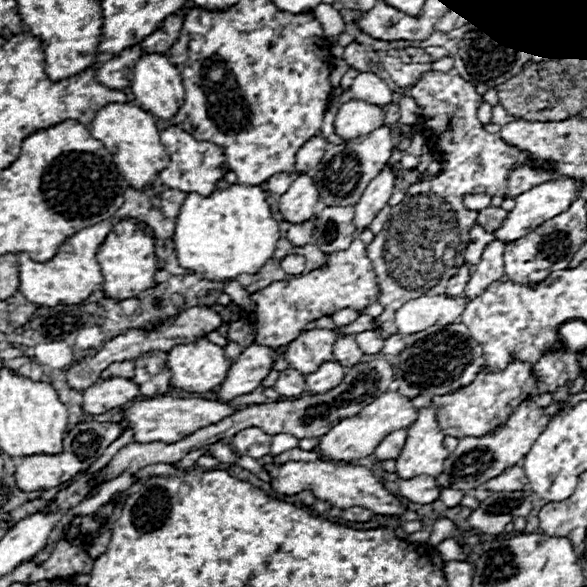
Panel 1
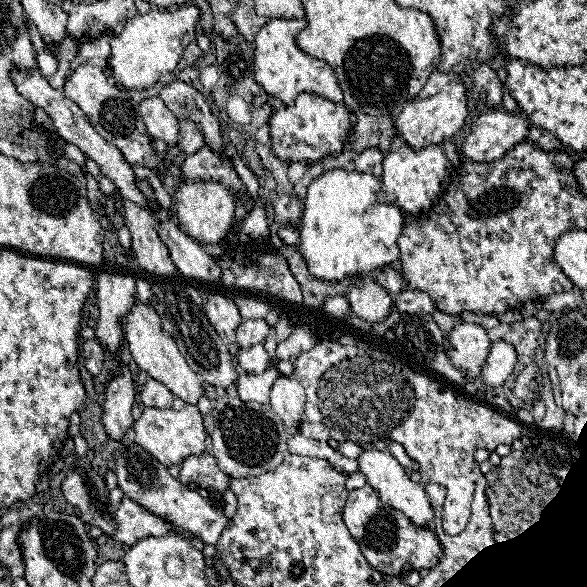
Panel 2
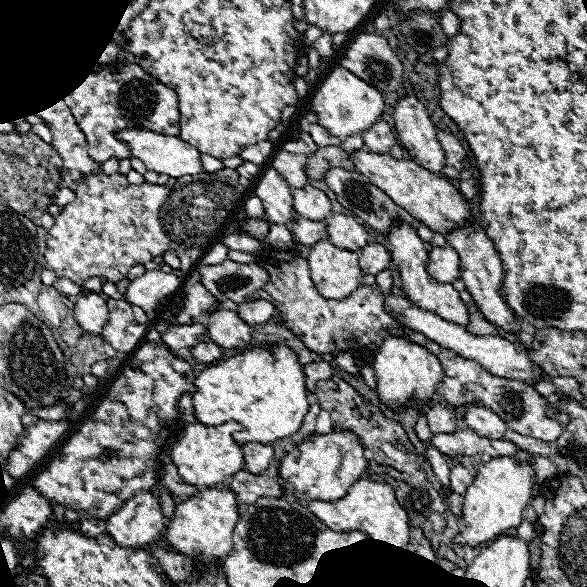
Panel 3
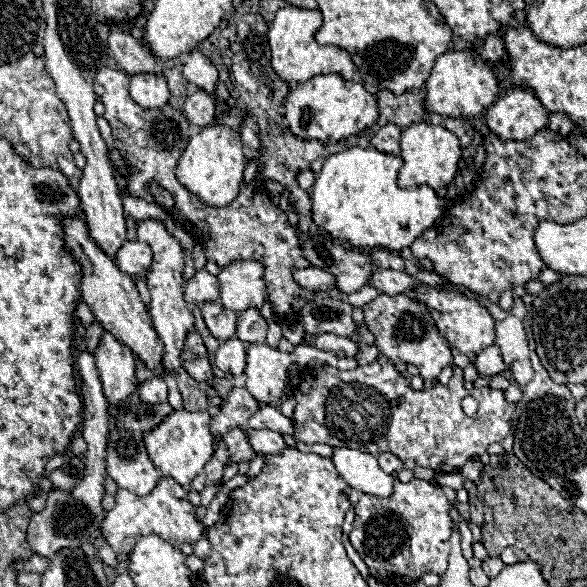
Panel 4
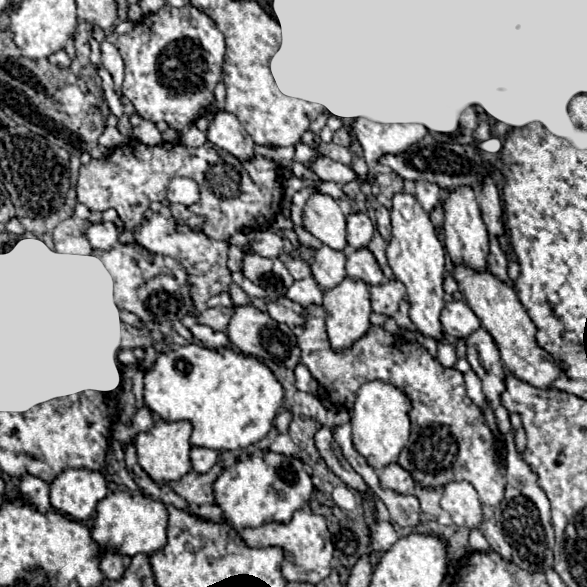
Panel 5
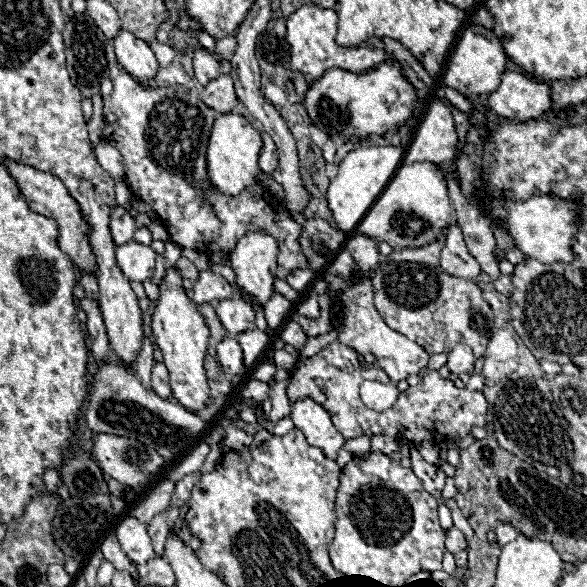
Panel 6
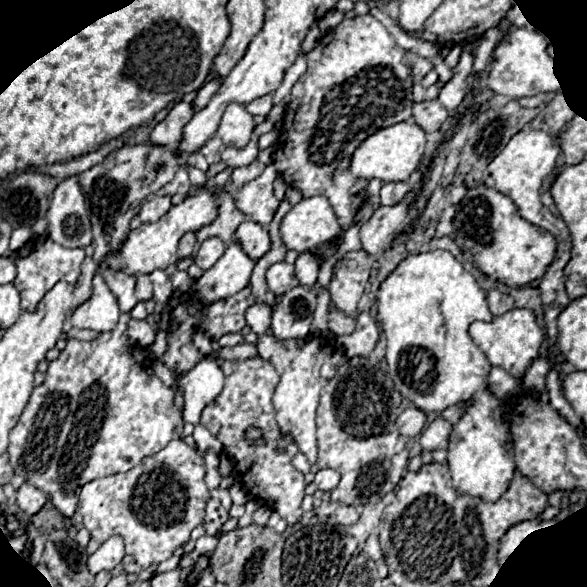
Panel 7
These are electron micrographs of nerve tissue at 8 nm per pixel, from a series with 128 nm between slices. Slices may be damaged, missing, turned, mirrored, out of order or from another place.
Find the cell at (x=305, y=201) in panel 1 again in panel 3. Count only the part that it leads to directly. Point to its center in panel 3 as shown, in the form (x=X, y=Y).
(x=225, y=328)

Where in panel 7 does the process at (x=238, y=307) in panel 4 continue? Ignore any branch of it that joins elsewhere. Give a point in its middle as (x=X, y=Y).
(x=312, y=222)

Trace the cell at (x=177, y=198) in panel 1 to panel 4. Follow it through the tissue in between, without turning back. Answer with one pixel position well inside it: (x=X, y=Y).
(x=388, y=139)

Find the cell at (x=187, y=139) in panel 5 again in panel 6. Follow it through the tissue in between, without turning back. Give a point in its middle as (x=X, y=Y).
(x=360, y=446)

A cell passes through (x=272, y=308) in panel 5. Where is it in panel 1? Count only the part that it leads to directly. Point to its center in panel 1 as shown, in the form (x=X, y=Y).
(x=300, y=233)

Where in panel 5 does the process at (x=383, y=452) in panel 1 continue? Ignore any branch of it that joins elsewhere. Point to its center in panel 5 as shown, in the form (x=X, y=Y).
(x=427, y=192)

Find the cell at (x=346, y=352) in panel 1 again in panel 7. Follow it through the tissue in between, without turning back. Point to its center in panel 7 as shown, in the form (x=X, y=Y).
(x=280, y=278)

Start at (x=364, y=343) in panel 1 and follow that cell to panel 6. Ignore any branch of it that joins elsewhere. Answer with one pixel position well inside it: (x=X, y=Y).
(x=229, y=351)

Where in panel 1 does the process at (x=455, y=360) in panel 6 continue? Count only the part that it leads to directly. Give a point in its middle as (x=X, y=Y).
(x=369, y=87)

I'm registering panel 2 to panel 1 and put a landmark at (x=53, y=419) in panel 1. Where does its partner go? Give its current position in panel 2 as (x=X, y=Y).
(x=136, y=80)

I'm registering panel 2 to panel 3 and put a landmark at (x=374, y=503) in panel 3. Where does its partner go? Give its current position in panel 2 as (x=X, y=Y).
(x=285, y=69)

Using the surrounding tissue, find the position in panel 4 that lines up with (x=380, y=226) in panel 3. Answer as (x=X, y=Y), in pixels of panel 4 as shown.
(x=185, y=320)

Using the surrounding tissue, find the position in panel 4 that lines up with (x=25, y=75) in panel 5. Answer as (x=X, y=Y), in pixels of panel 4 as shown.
(x=545, y=531)

